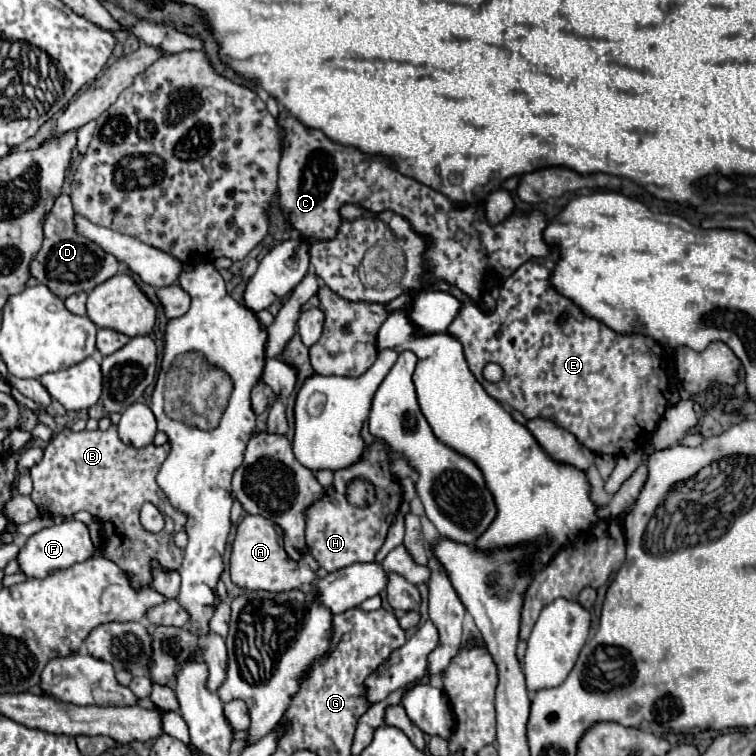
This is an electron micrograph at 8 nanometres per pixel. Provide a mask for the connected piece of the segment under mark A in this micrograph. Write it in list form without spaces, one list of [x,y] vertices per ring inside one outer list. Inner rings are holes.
[[[247,514],[239,526],[233,540],[231,552],[231,580],[239,588],[247,590],[269,590],[269,592],[285,592],[295,588],[305,588],[317,578],[319,564],[307,552],[303,552],[301,560],[293,560],[283,548],[283,530],[263,516]]]

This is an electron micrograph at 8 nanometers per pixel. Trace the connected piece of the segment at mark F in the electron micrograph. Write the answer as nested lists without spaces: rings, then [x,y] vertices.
[[[65,520],[59,526],[51,526],[51,528],[43,528],[41,532],[33,534],[27,544],[23,546],[23,550],[17,556],[19,568],[29,576],[29,578],[45,578],[57,570],[67,570],[71,568],[75,562],[85,562],[93,556],[93,540],[89,536],[89,528],[83,522],[77,520]]]

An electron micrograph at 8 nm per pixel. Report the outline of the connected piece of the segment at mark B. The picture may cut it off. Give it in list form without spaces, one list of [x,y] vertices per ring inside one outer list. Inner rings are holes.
[[[113,424],[109,430],[83,430],[83,432],[71,432],[69,428],[63,428],[55,440],[51,440],[47,444],[47,448],[43,450],[43,460],[39,464],[35,464],[29,474],[33,480],[33,492],[31,498],[37,504],[39,512],[45,516],[55,516],[55,514],[63,514],[63,516],[73,516],[79,510],[87,510],[91,512],[103,530],[103,538],[105,538],[105,550],[103,556],[111,558],[123,572],[127,572],[131,576],[133,586],[143,586],[143,584],[151,584],[151,558],[159,560],[159,564],[163,566],[163,570],[177,570],[183,562],[183,550],[175,546],[173,536],[177,530],[177,520],[183,518],[175,518],[177,512],[167,496],[157,488],[155,476],[161,468],[161,464],[165,462],[167,454],[171,450],[171,444],[163,444],[163,446],[145,446],[141,450],[133,448],[133,446],[125,446],[119,436],[117,436],[117,426]],[[143,502],[153,502],[165,516],[165,528],[159,534],[151,534],[145,528],[141,528],[139,522],[139,510],[143,506]]]

